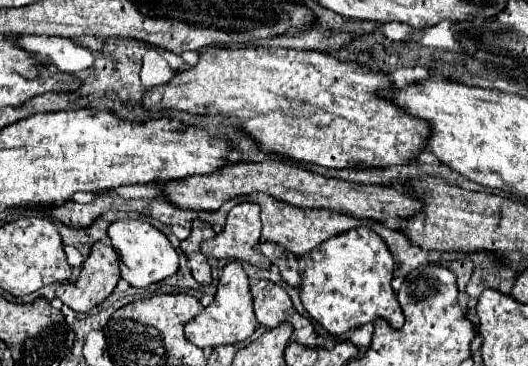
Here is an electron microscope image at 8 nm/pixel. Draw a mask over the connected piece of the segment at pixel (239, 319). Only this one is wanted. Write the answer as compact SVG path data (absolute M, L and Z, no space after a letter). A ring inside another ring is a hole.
M229 262L223 268L219 288L215 294L215 302L207 306L199 316L185 324L185 338L199 348L215 348L219 344L239 344L251 338L255 328L259 326L253 312L253 296L249 288L249 278L239 262Z

